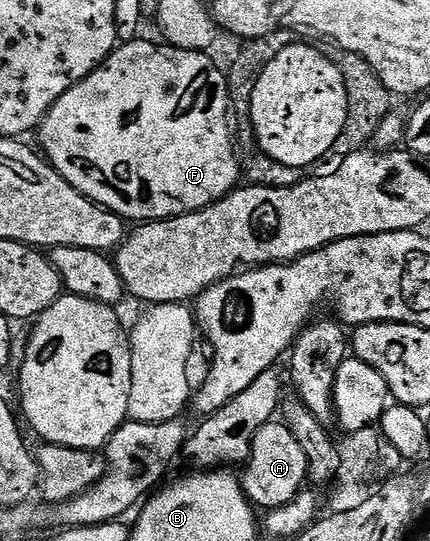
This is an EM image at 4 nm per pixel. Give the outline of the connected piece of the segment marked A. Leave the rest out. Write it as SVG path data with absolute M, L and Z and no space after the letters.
M274 420L263 424L263 428L255 432L253 450L249 453L244 470L243 485L246 496L254 507L261 509L262 506L262 511L268 512L292 502L301 493L309 477L307 452L303 452L303 444L299 444L299 440L291 436L284 421Z

